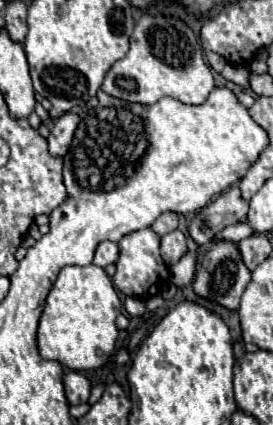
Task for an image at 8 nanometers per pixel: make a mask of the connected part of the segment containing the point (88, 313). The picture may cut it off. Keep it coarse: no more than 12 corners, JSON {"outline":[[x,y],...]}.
{"outline":[[98,265],[64,267],[38,349],[72,371],[114,353],[122,303]]}

